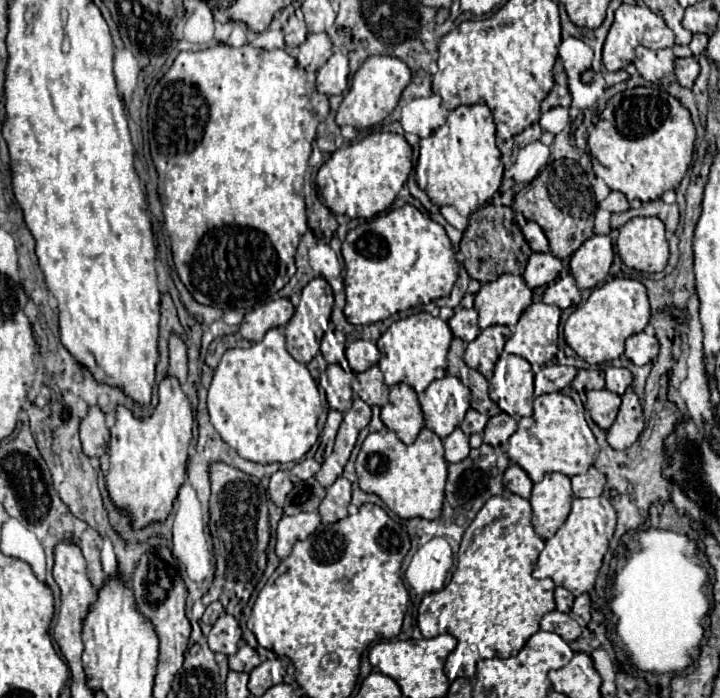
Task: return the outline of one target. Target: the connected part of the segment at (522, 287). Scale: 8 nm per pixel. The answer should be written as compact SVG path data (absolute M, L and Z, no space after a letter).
M502 274L490 284L482 284L474 300L478 326L484 330L494 324L514 328L524 310L532 304L532 290L522 276Z

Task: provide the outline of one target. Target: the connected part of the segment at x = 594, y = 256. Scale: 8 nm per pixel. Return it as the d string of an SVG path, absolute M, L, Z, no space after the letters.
M608 236L588 238L570 258L570 272L580 290L594 288L608 276L614 250Z

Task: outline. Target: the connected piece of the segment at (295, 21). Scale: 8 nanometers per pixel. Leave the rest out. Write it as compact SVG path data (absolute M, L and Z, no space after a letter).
M290 16L288 22L282 26L282 32L284 32L288 48L300 46L306 40L306 24L298 16Z

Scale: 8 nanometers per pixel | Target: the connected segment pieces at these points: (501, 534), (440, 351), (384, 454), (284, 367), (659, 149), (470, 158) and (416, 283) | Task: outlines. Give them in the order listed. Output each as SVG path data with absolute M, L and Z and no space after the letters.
M518 494L492 496L470 522L460 542L458 566L452 574L452 580L442 590L426 594L418 608L418 628L424 638L452 634L458 640L458 648L452 650L444 666L444 672L450 680L472 678L476 672L476 664L482 658L516 656L524 648L526 640L540 630L542 616L554 610L554 582L536 580L532 576L542 548L544 542L532 528L530 502Z
M420 312L394 322L378 340L378 350L382 354L378 366L384 374L386 384L394 386L404 382L416 392L424 392L430 382L446 376L446 356L452 338L454 336L450 326L428 312Z
M422 428L414 444L404 444L394 432L372 432L364 440L360 454L356 458L356 474L360 490L380 496L380 500L400 518L424 518L436 520L442 514L444 484L446 484L444 448L440 438Z
M270 328L266 336L252 344L250 348L232 348L228 350L218 368L214 370L212 384L208 388L208 412L214 428L222 436L222 440L234 448L244 460L258 462L258 464L270 464L270 462L294 462L300 460L318 440L318 416L322 412L320 394L314 378L310 376L308 368L300 362L296 362L286 346L286 338L278 328Z
M638 86L624 90L608 100L606 108L600 112L598 124L588 136L588 150L594 174L602 178L610 190L622 192L628 200L638 198L642 202L650 202L660 198L666 190L678 188L692 162L695 140L696 130L690 112L674 96L658 86Z
M486 104L458 106L450 112L444 126L432 136L420 140L420 156L414 172L416 184L430 196L432 204L454 206L462 216L470 216L492 194L496 194L502 184L504 166L494 138L496 128Z
M408 204L372 220L360 220L348 230L342 256L346 264L344 314L354 326L376 324L396 312L444 298L458 280L458 264L444 228Z

